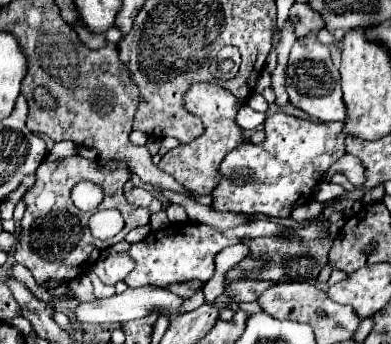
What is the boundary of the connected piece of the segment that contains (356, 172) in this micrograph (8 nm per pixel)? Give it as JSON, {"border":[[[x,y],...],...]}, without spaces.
{"border":[[[343,155],[325,175],[325,181],[331,181],[331,177],[335,173],[343,173],[355,187],[365,183],[365,169],[361,165],[361,161],[355,155]]]}

